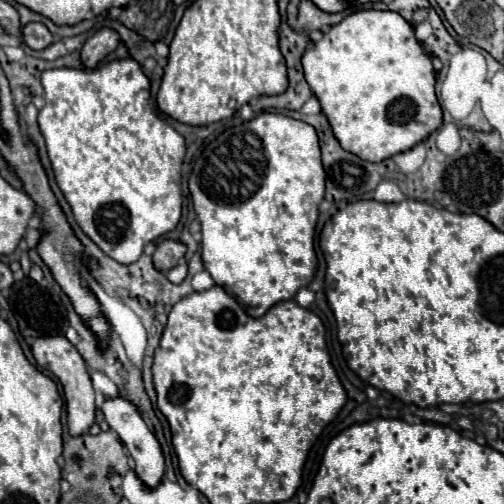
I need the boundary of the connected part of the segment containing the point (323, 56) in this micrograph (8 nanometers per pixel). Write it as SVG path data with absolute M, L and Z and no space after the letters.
M358 10L346 16L340 24L332 26L330 36L326 34L312 50L306 50L302 66L338 142L344 150L360 156L362 160L382 162L394 154L406 152L426 140L442 124L442 108L434 94L436 70L432 66L432 58L422 50L422 44L414 36L414 26L396 12Z

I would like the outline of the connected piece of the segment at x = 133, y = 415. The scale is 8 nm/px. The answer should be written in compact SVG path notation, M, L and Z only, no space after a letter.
M118 394L118 396L114 396L114 398L106 398L106 400L102 402L100 410L104 412L106 422L110 424L110 428L112 428L114 432L118 432L120 440L124 442L124 446L126 446L128 452L130 452L130 456L134 458L134 462L136 462L136 468L134 468L134 470L136 470L138 478L140 478L148 488L158 486L160 480L162 480L162 476L164 476L164 454L162 454L162 448L160 448L158 438L154 436L154 432L152 432L152 430L148 428L148 424L144 422L144 418L142 418L140 410L136 408L136 404Z

